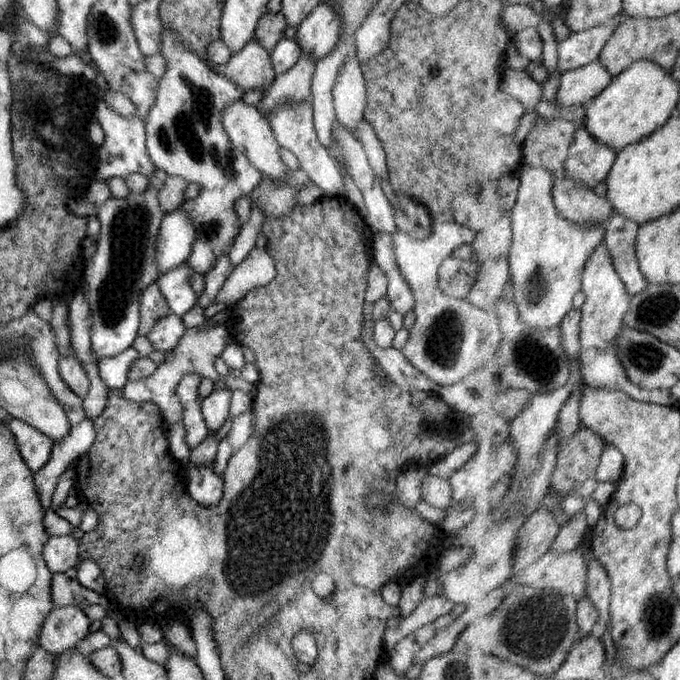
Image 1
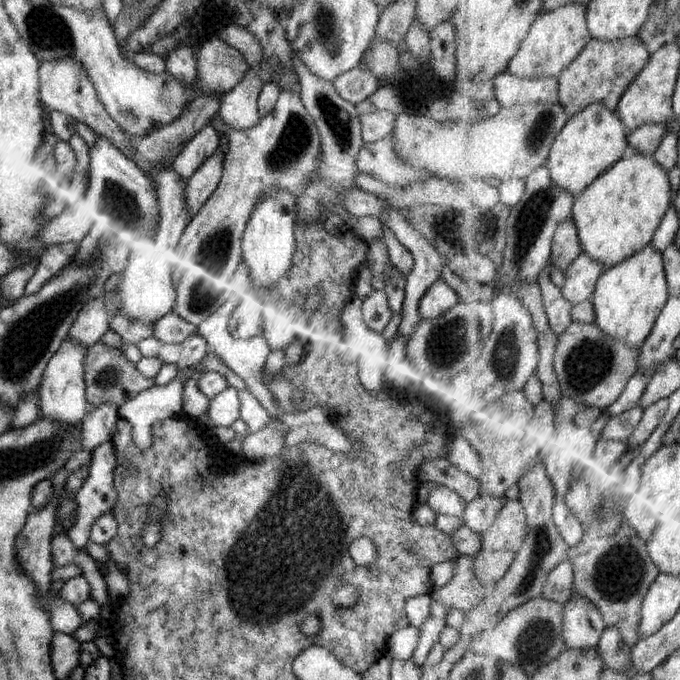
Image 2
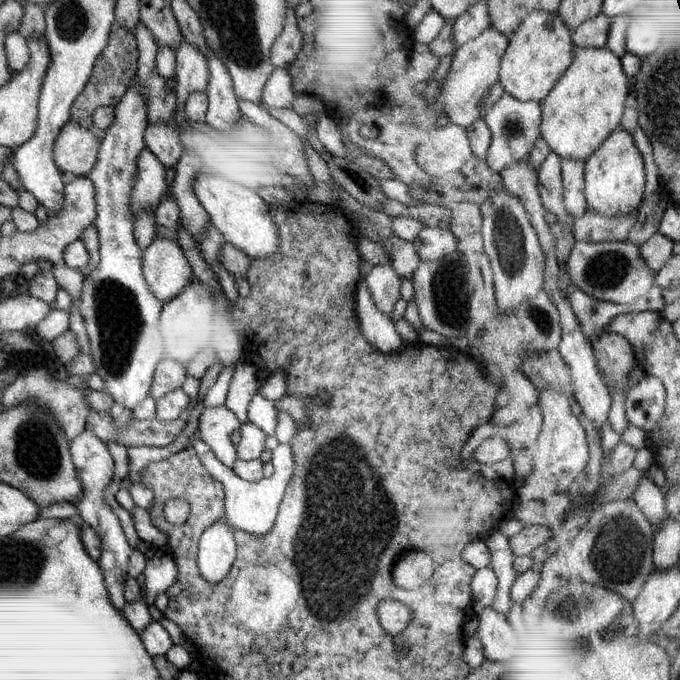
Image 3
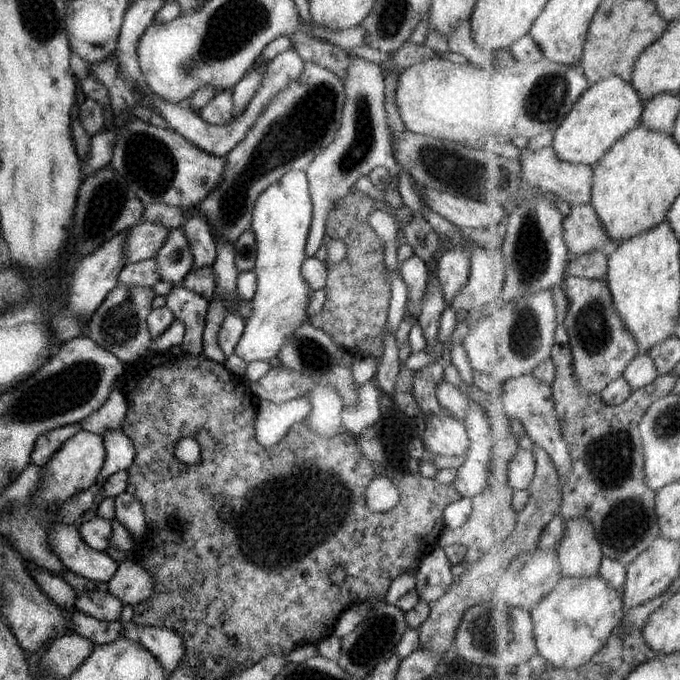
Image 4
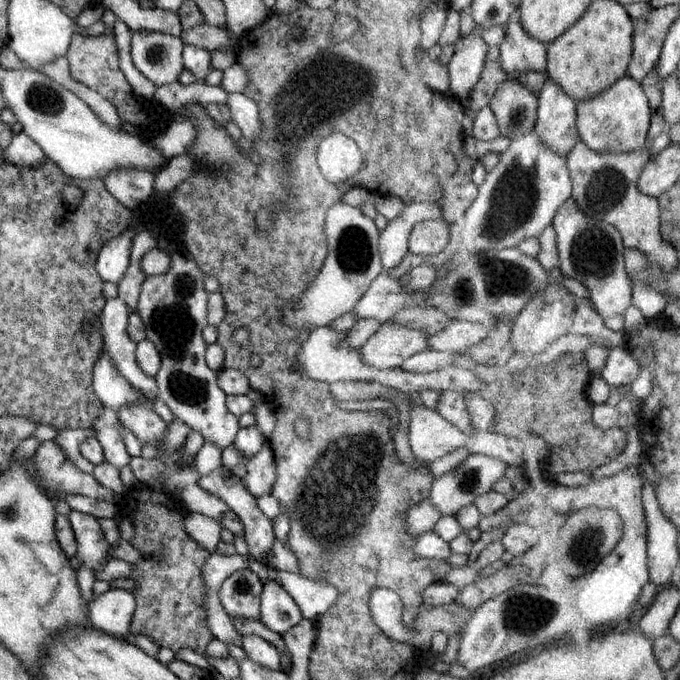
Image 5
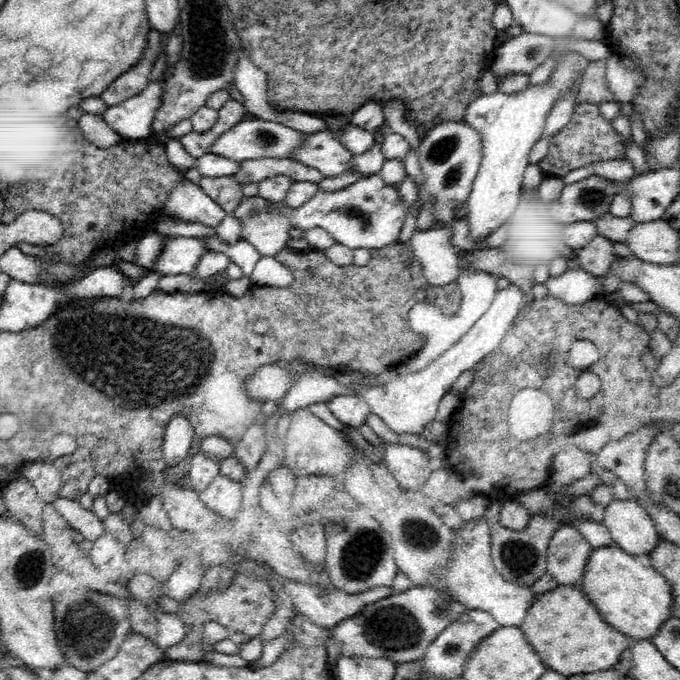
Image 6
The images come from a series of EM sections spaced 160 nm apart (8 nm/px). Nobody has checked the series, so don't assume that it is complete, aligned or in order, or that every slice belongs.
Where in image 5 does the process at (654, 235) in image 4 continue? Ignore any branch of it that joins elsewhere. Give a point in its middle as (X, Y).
(617, 122)

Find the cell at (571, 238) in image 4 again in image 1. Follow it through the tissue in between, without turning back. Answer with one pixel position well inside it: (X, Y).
(622, 234)

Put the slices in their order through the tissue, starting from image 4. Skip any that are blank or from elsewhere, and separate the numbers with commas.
4, 2, 3, 1, 6, 5

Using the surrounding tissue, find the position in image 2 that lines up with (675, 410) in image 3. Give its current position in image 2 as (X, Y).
(631, 523)

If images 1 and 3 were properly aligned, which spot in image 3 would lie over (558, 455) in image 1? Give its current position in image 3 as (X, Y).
(581, 381)

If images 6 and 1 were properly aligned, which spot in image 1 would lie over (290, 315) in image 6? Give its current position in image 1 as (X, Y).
(290, 341)

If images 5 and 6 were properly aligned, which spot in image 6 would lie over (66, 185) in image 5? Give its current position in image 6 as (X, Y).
(475, 103)

